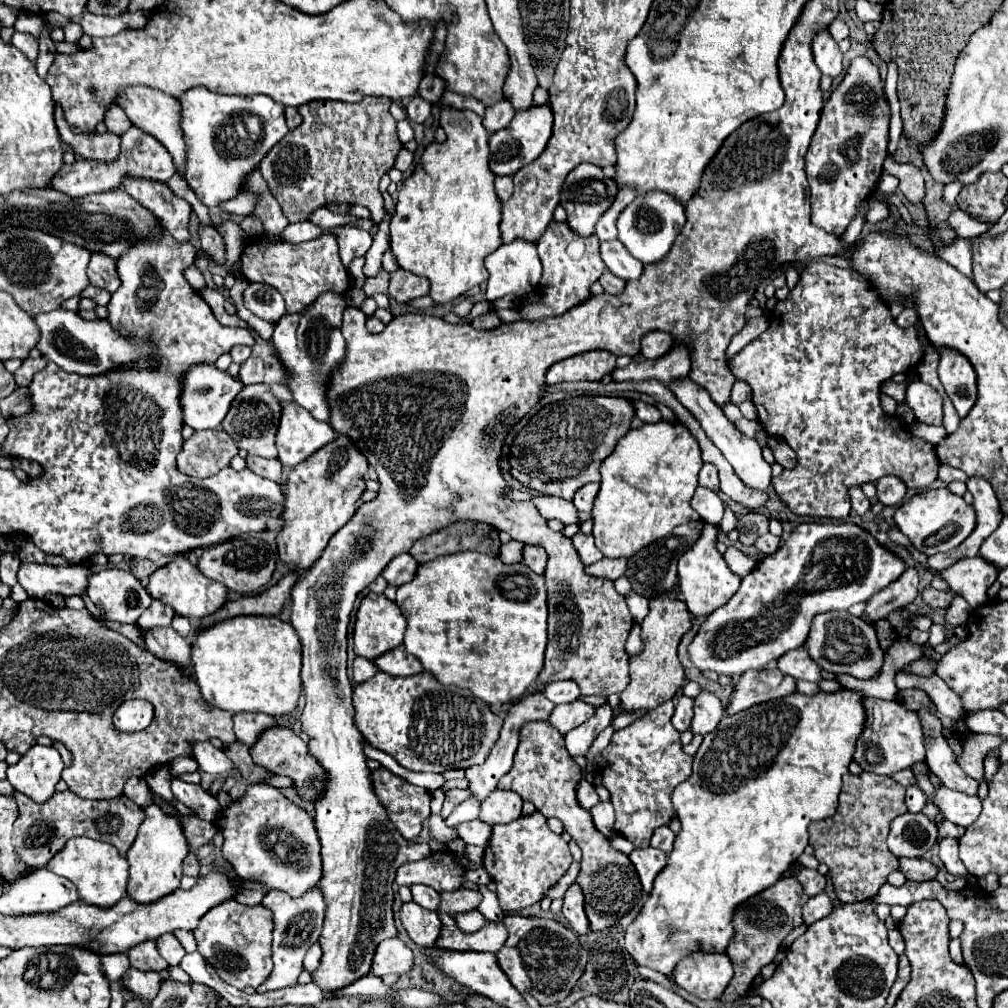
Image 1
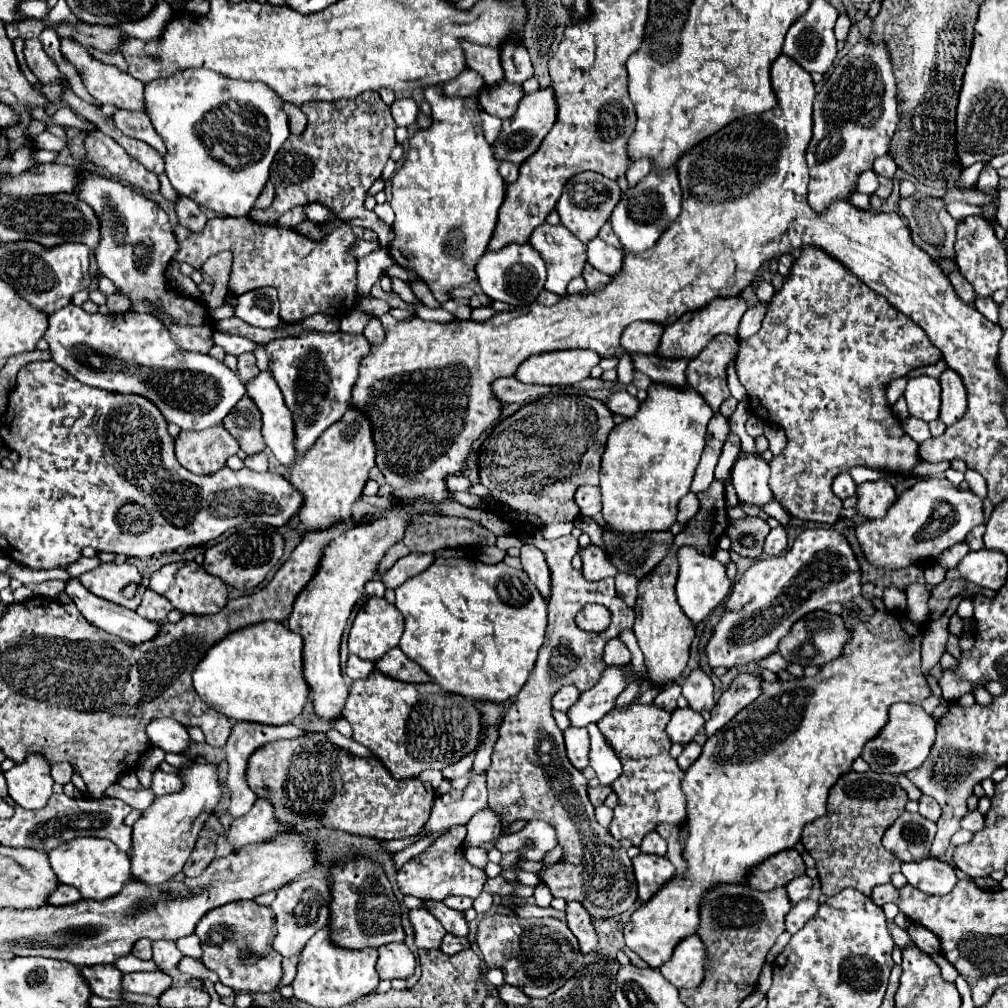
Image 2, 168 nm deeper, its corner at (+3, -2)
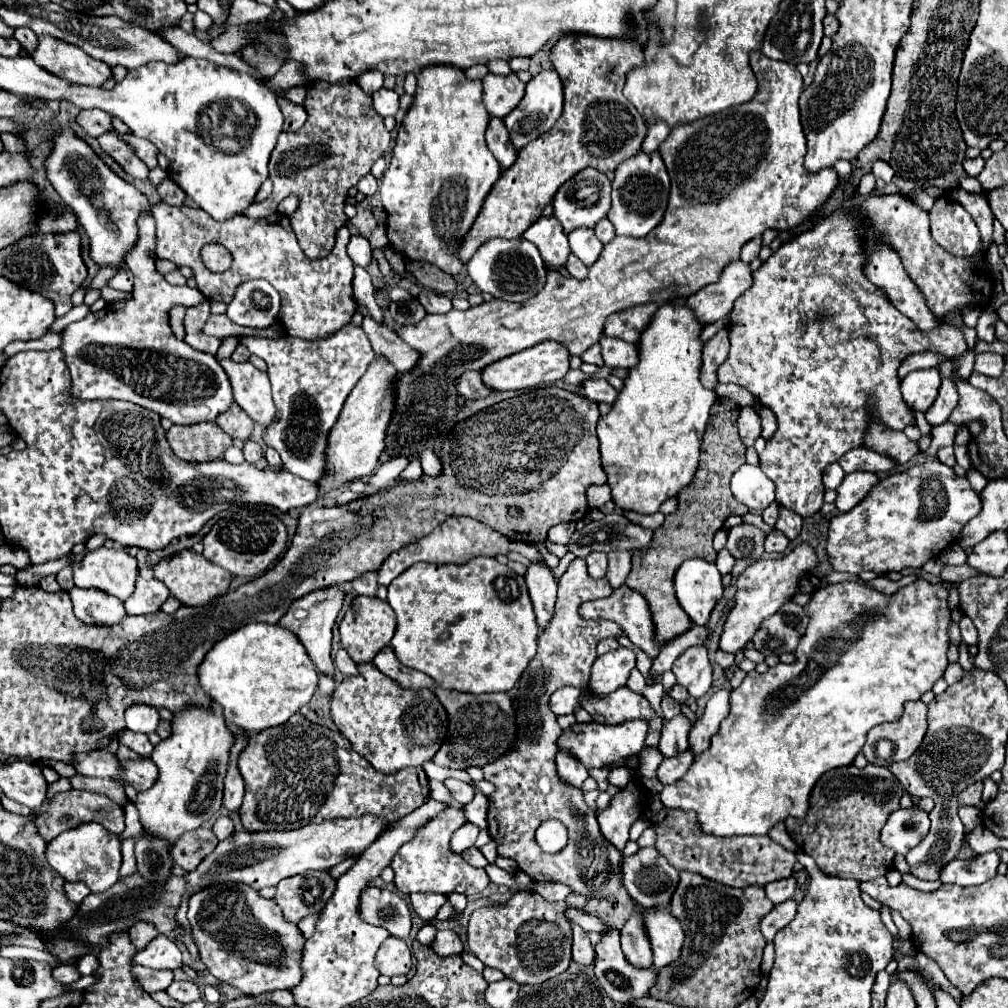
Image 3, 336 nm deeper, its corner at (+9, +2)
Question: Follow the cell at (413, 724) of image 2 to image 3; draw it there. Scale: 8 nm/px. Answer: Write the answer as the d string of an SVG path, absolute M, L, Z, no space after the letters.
M371 662L357 664L359 674L345 678L331 696L331 720L369 764L383 774L431 760L447 738L447 714L433 690L403 690Z

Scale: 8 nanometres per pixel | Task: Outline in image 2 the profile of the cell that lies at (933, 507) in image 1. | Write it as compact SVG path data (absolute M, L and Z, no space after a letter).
M925 478L905 490L887 510L885 518L859 524L857 540L871 564L905 568L915 562L933 562L943 550L963 542L979 524L983 524L983 504L979 496L971 490L955 488L947 478Z

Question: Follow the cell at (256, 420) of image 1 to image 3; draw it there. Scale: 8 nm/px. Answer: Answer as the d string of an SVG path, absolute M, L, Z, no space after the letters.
M233 404L227 412L223 412L215 424L227 432L231 438L239 438L239 440L249 440L251 432L253 432L253 420L241 410L239 404Z

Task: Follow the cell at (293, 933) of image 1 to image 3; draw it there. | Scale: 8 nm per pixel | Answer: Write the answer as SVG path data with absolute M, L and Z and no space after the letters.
M305 872L281 880L275 902L281 906L285 920L299 922L311 912L321 912L333 888L335 880L327 872Z

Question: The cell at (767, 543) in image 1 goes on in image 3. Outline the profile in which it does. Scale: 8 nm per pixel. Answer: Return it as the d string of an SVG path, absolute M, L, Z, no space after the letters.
M775 530L775 532L767 534L767 538L765 538L765 552L781 554L787 548L787 544L789 544L789 538L783 532Z

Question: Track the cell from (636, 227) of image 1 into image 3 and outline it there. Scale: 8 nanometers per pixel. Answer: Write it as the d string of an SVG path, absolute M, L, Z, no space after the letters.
M639 152L637 156L631 156L629 160L625 160L625 164L619 164L611 184L613 184L613 204L607 218L615 226L617 234L633 238L647 236L663 220L663 214L667 210L669 174L665 170L661 154Z

